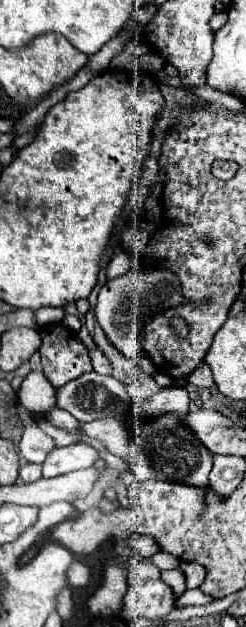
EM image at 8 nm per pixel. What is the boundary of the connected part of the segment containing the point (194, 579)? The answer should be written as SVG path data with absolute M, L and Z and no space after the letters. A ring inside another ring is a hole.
M183 563L181 571L185 573L185 579L187 579L185 585L187 585L187 589L199 587L203 583L203 579L205 579L205 569L201 565L197 565L197 563Z

